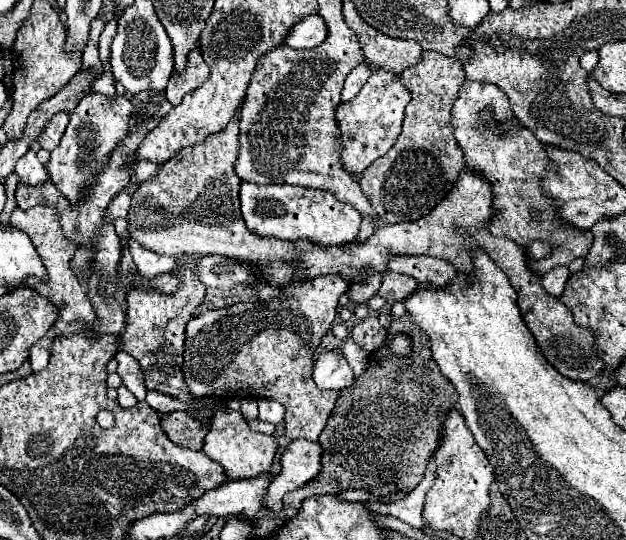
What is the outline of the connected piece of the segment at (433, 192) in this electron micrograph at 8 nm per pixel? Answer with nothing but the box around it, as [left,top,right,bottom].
[359,46,471,222]

